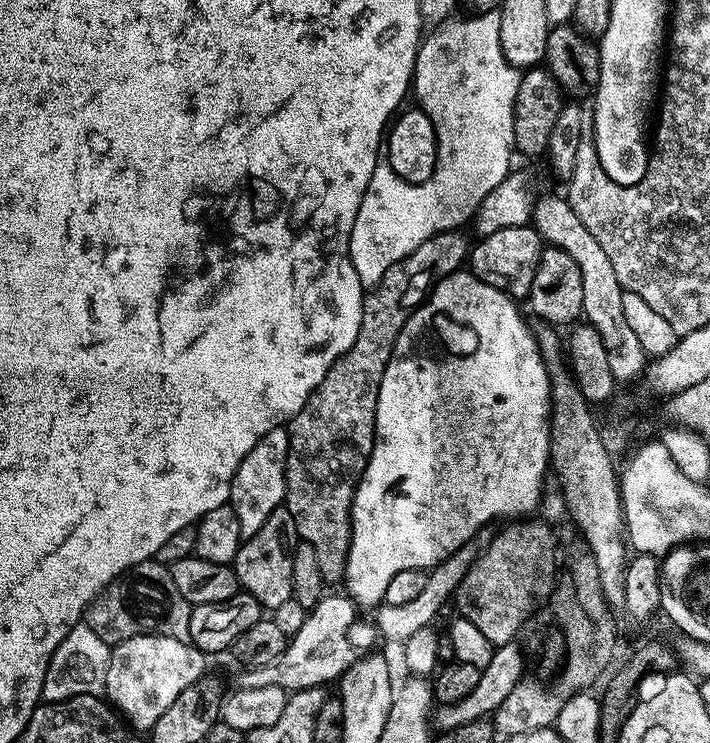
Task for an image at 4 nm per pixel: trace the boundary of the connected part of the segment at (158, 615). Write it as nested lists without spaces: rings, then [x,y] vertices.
[[[155,559],[144,560],[141,564],[135,564],[133,568],[120,576],[115,576],[102,591],[92,599],[92,603],[86,609],[86,622],[102,642],[110,646],[122,643],[135,636],[165,636],[166,638],[178,638],[188,640],[190,634],[190,614],[193,605],[189,604],[178,586],[174,586],[174,578],[171,571],[165,565]]]

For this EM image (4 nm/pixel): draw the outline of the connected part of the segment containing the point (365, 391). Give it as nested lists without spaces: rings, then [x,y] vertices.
[[[453,230],[434,234],[429,240],[420,240],[410,255],[402,258],[402,262],[394,262],[394,266],[382,274],[382,282],[378,282],[378,286],[365,295],[362,322],[354,346],[350,346],[350,350],[337,360],[326,378],[322,378],[320,385],[314,389],[306,406],[302,406],[302,410],[287,425],[286,506],[294,518],[296,536],[303,543],[314,546],[314,554],[318,554],[318,570],[322,570],[325,585],[339,585],[346,574],[352,541],[352,499],[368,465],[372,443],[376,441],[376,407],[382,374],[386,374],[386,366],[404,323],[427,301],[432,289],[441,280],[465,267],[470,256],[470,240],[468,244],[464,234],[463,231]]]

